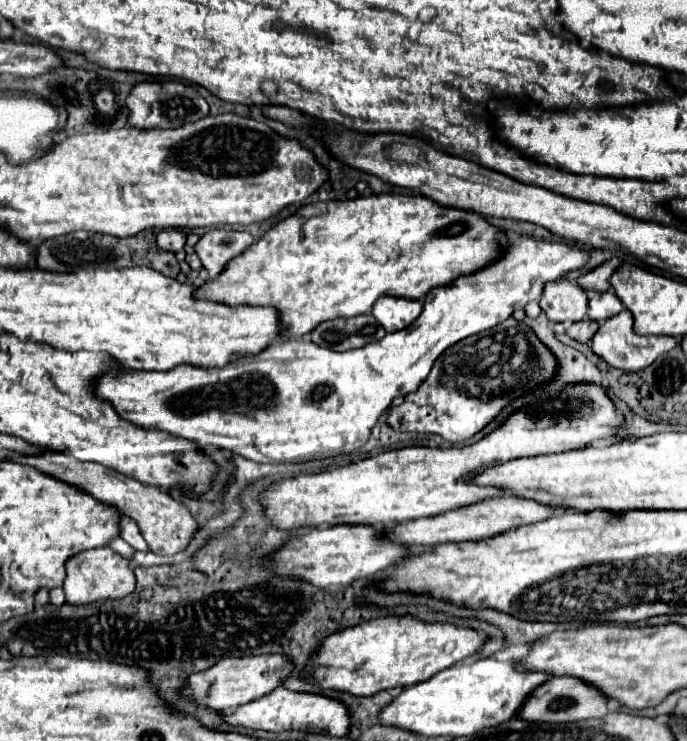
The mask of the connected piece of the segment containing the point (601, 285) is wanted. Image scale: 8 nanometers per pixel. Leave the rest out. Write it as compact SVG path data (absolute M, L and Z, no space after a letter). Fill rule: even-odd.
M612 258L604 264L600 264L598 268L594 268L592 272L584 274L578 278L578 284L586 290L586 292L608 292L610 290L610 276L612 272L622 264L620 258Z

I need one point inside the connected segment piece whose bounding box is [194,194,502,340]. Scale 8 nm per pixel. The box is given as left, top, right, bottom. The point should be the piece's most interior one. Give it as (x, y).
(330, 260)

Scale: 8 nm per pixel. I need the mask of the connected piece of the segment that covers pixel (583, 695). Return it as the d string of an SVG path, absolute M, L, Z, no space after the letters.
M550 676L546 682L536 686L526 696L516 716L528 722L578 722L586 718L604 718L606 712L608 712L608 698L594 686L580 682L578 678Z

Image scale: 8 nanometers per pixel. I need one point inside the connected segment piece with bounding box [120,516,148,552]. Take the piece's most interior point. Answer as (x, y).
(129, 532)

